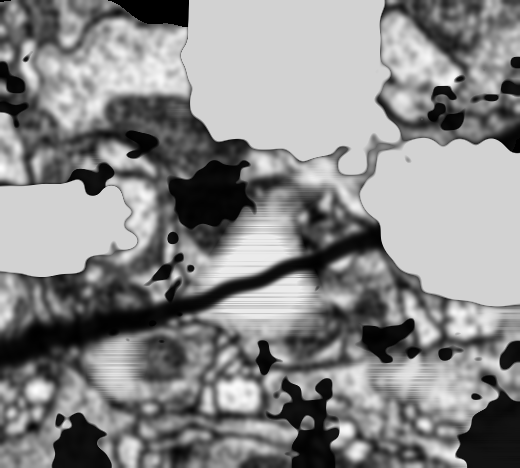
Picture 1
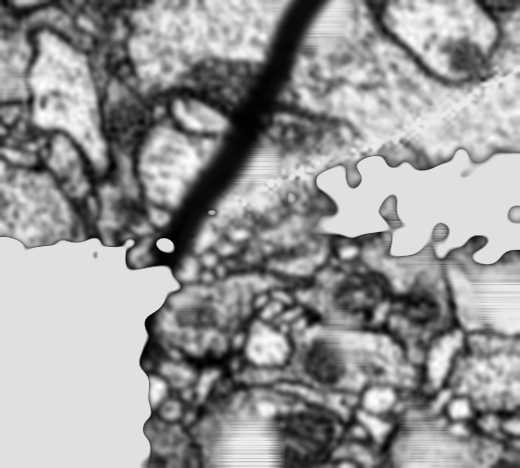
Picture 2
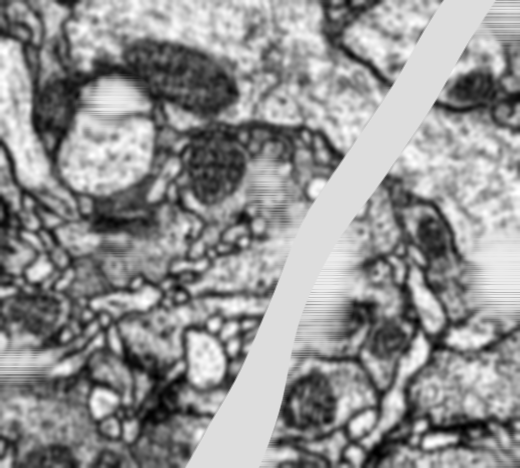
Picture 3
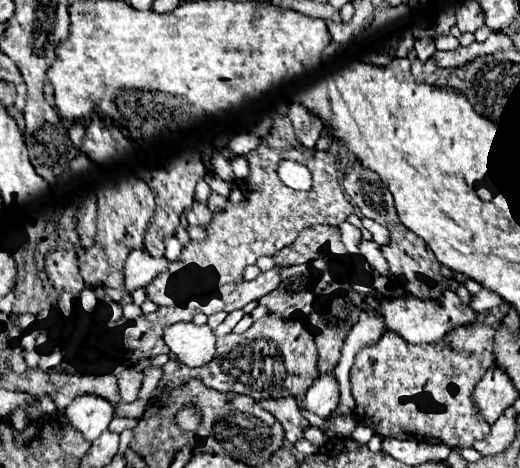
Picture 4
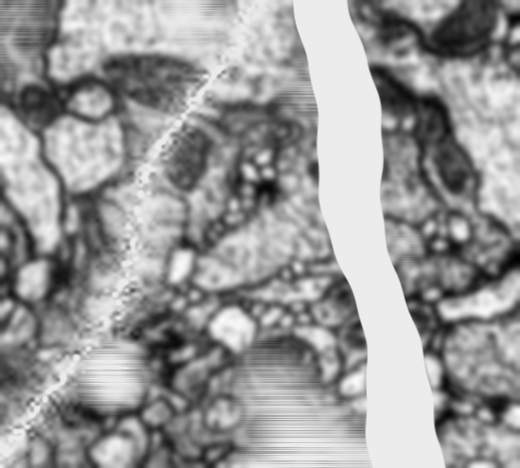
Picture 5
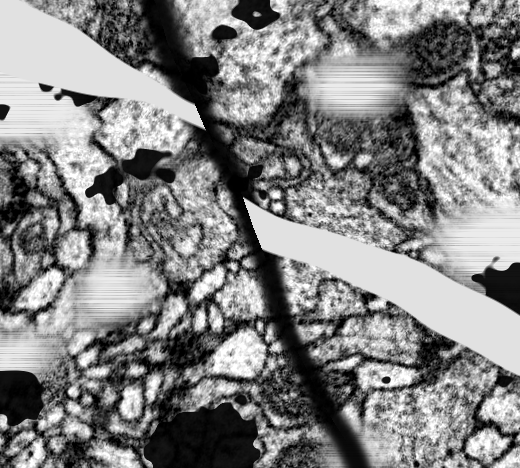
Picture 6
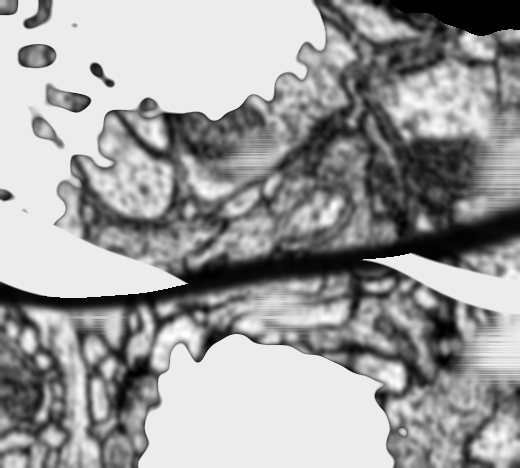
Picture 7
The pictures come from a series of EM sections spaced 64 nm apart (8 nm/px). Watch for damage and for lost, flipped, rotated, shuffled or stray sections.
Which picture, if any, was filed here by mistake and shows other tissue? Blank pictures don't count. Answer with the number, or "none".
none

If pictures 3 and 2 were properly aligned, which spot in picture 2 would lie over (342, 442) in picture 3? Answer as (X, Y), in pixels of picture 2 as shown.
(362, 407)

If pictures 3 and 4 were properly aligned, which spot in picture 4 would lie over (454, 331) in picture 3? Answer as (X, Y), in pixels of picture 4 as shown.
(413, 314)

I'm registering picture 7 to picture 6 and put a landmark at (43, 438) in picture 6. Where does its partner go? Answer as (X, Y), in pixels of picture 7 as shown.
(29, 443)

